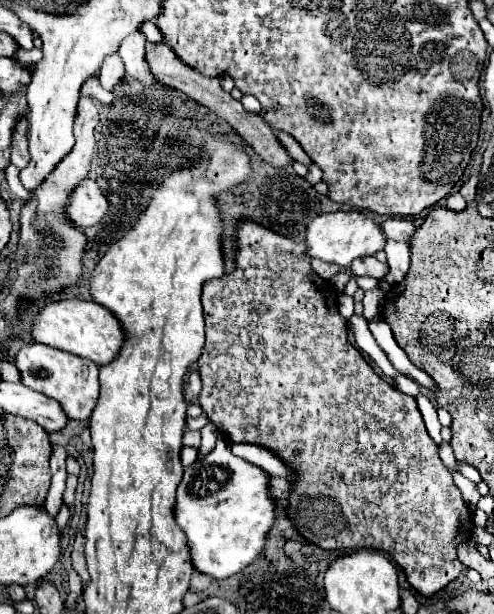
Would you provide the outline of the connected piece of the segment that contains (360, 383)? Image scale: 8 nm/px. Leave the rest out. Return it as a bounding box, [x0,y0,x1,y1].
[199,221,473,597]

